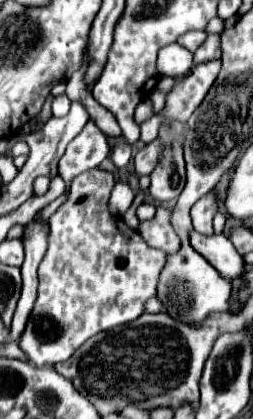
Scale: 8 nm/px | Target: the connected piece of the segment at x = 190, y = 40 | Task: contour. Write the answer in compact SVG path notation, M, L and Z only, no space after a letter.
M186 32L182 38L178 38L178 44L194 52L198 46L202 46L204 40L206 40L206 32Z

